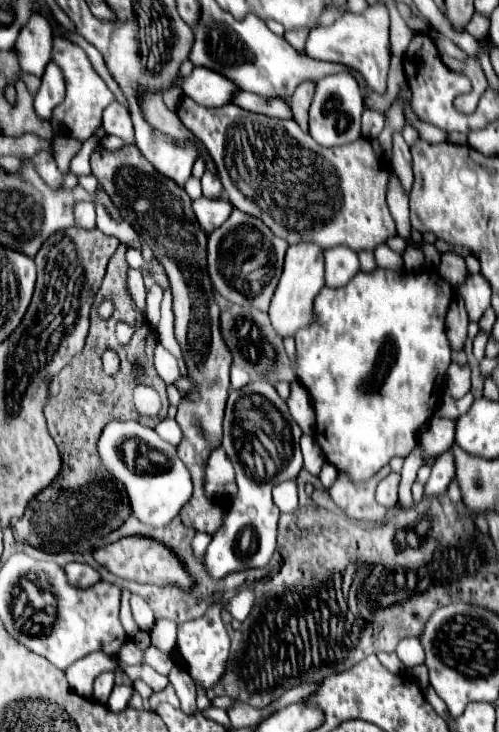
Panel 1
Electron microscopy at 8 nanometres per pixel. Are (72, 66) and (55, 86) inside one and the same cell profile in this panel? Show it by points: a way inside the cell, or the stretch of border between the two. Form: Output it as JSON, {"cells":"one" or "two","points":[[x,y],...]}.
{"cells":"two","points":[[50,120],[53,109],[59,103],[62,103],[66,95],[65,78],[62,74],[62,69],[52,60]]}

